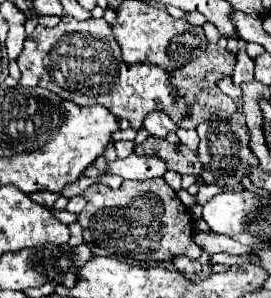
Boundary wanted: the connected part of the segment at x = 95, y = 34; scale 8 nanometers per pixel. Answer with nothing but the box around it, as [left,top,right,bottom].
[18,16,180,130]

